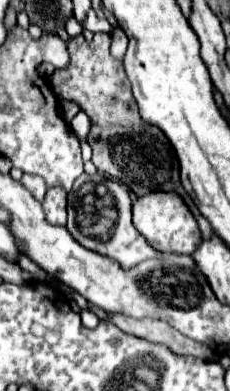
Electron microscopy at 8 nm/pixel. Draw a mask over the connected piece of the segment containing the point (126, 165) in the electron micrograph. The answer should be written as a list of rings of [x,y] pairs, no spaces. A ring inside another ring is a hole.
[[[97,33],[93,41],[85,41],[83,35],[73,37],[67,47],[71,55],[71,63],[67,69],[57,69],[53,73],[53,89],[61,99],[69,99],[77,103],[91,119],[91,131],[87,135],[89,145],[93,147],[91,161],[99,169],[99,173],[125,183],[137,197],[143,197],[151,191],[175,191],[179,193],[195,213],[203,239],[211,239],[213,231],[209,221],[199,213],[199,209],[191,203],[189,195],[181,187],[179,181],[179,161],[175,151],[159,127],[145,123],[137,111],[131,85],[125,77],[125,69],[121,61],[115,61],[109,53],[111,37],[107,33]],[[151,131],[153,131],[153,147],[151,147]]]

